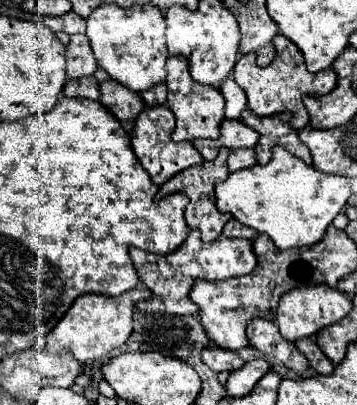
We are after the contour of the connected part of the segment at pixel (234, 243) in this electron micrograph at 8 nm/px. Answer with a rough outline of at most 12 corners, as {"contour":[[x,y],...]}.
{"contour":[[187,240],[165,256],[129,248],[153,298],[141,312],[197,314],[193,280],[253,272],[251,240]]}

